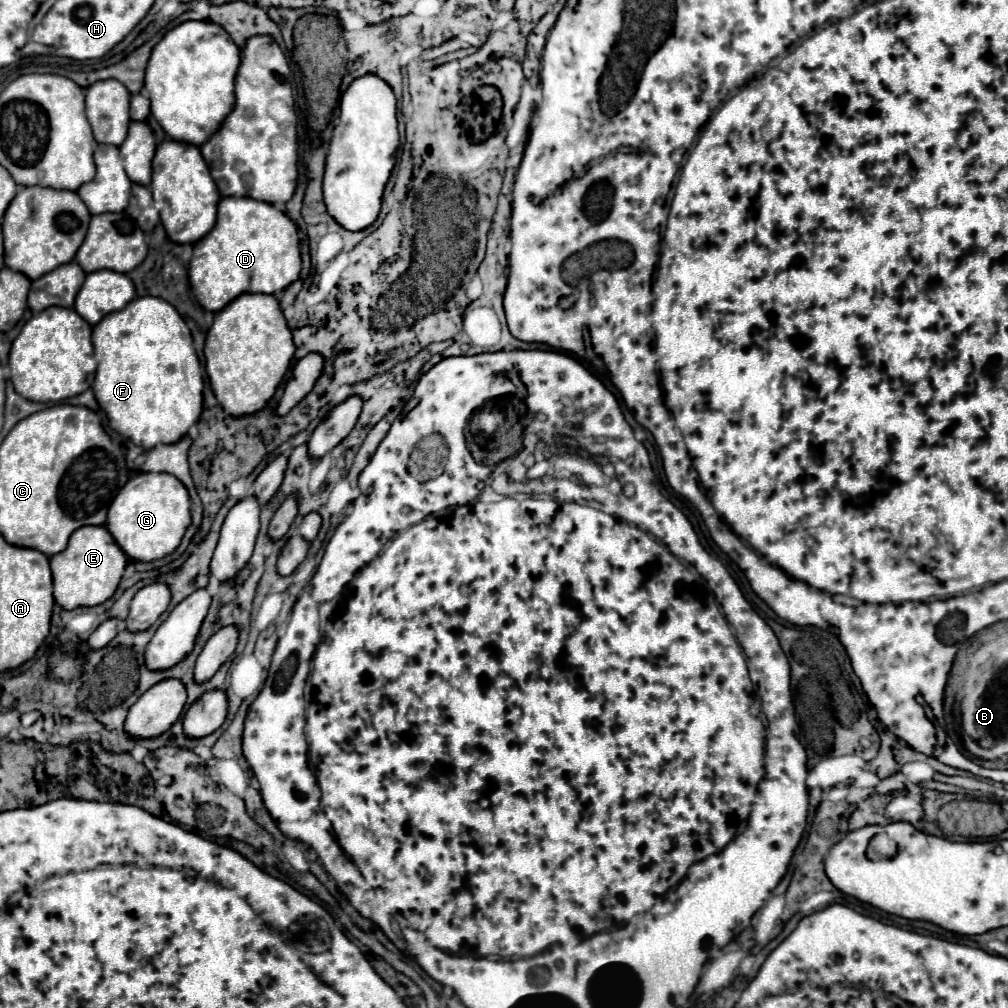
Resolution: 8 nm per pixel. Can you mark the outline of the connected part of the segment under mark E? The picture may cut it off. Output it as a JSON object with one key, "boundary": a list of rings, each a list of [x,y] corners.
{"boundary":[[[104,526],[78,528],[70,536],[66,550],[50,558],[56,604],[60,604],[64,610],[104,604],[116,592],[126,564],[128,558],[124,552],[120,552],[120,546],[112,540],[110,532]]]}

